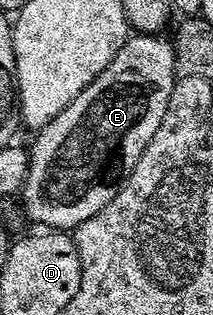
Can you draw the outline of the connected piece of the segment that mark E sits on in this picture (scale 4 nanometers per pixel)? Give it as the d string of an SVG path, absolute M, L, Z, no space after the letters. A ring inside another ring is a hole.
M136 33L129 36L128 40L124 42L124 45L118 51L118 55L114 55L114 59L106 67L106 71L102 71L102 75L98 75L94 79L94 83L90 83L90 87L86 87L78 95L78 99L74 99L62 111L58 111L58 115L54 115L54 119L50 119L50 123L43 125L33 136L36 138L33 139L32 145L30 144L28 174L24 180L24 188L18 194L19 200L24 200L25 215L30 220L37 221L40 224L37 226L47 227L52 231L75 230L76 226L81 225L86 219L90 219L90 215L98 215L98 211L102 211L102 207L106 207L106 203L110 203L110 199L114 199L116 190L120 188L124 178L127 177L129 171L134 167L134 163L138 163L146 143L150 143L150 139L154 139L154 131L158 131L158 123L162 123L162 115L166 115L172 88L175 87L177 80L176 47L171 40L167 41L164 35L157 35L155 33Z

